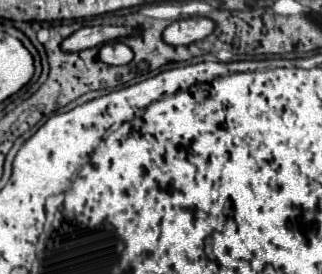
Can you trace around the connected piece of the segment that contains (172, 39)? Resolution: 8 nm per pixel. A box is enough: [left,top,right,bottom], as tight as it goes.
[162,17,216,45]

